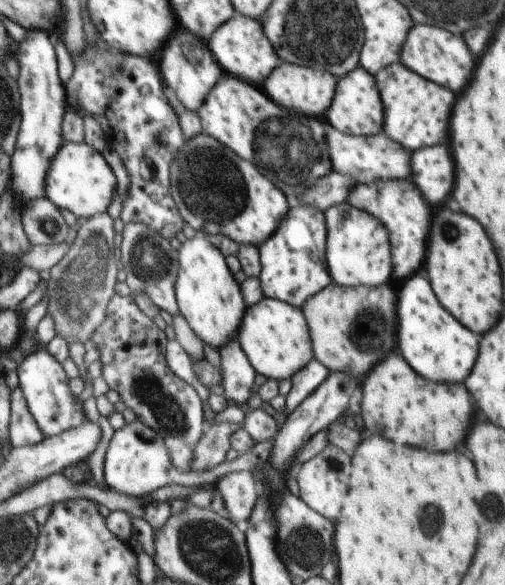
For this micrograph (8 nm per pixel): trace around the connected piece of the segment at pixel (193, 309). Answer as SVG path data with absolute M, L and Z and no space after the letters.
M204 234L185 240L177 254L179 264L174 294L179 314L203 343L219 348L236 338L247 308L240 292L240 284L229 271L223 253Z

